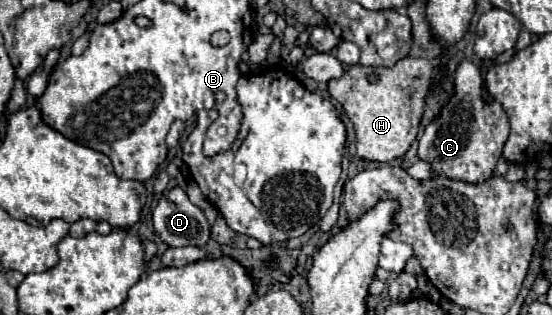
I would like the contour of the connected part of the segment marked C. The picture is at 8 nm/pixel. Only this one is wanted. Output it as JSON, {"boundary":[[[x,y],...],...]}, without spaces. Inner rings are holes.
{"boundary":[[[462,59],[454,73],[454,93],[418,139],[418,159],[430,163],[434,175],[464,183],[484,183],[494,175],[508,133],[510,121],[502,105],[484,95],[480,67]]]}

